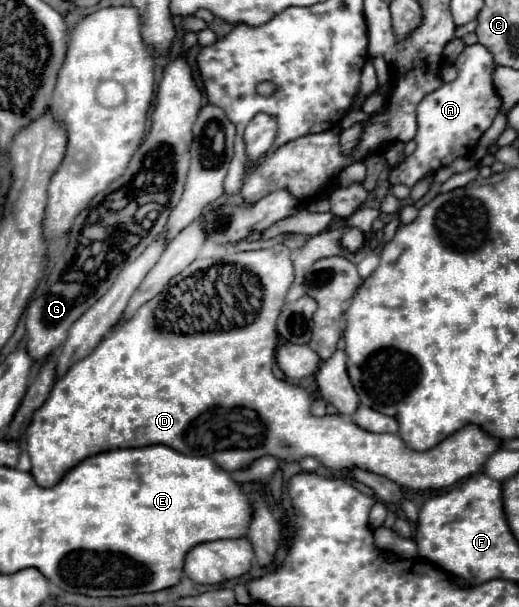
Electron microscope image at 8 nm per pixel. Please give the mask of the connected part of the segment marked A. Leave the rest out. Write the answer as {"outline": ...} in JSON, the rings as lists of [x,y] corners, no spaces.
{"outline":[[[480,44],[466,46],[454,66],[458,68],[458,78],[442,84],[418,104],[418,134],[414,138],[416,150],[390,172],[390,184],[406,184],[412,188],[426,174],[448,166],[460,156],[470,156],[480,136],[490,128],[494,116],[498,114],[502,100],[492,84],[492,72],[496,66],[492,66],[488,50]]]}

